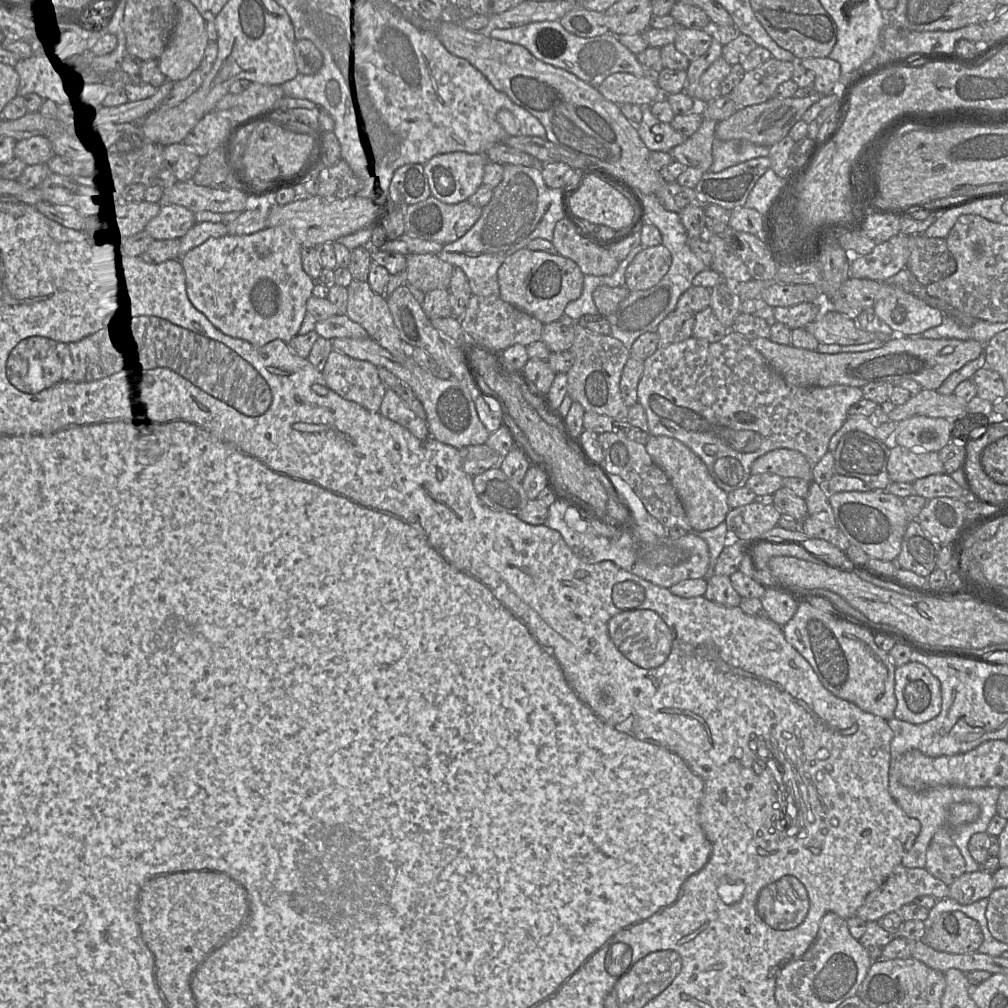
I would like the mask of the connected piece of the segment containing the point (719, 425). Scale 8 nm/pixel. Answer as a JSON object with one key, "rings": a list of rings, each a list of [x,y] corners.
{"rings":[[[734,331],[718,342],[708,342],[691,336],[690,338],[672,343],[666,347],[658,347],[654,354],[643,361],[643,374],[637,387],[638,402],[643,406],[649,426],[648,433],[655,436],[668,436],[675,438],[690,448],[706,465],[711,477],[718,487],[726,493],[742,488],[750,477],[753,462],[760,456],[775,449],[788,448],[802,453],[813,467],[828,451],[829,441],[832,436],[843,426],[848,418],[850,407],[863,398],[862,389],[848,385],[834,385],[830,387],[795,386],[787,383],[756,350],[750,341],[743,335]]]}

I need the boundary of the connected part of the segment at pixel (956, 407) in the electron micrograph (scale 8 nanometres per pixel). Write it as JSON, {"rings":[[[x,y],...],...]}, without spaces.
{"rings":[[[923,389],[888,414],[888,421],[899,423],[915,416],[954,419],[967,412],[967,403],[954,394],[942,395],[936,390]]]}

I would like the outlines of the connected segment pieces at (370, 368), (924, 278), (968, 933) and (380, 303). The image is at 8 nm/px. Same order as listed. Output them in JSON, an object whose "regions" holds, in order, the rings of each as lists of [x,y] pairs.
{"regions":[[[[332,350],[321,372],[339,396],[372,412],[379,412],[387,390],[372,363]]],[[[924,233],[911,234],[909,248],[910,257],[906,266],[924,286],[952,275],[957,269],[946,238],[928,237]]],[[[958,910],[942,913],[924,937],[936,951],[951,954],[974,953],[983,940],[980,924]]],[[[352,280],[347,287],[347,316],[360,324],[368,336],[396,357],[407,357],[387,300],[376,294],[367,281]]]]}

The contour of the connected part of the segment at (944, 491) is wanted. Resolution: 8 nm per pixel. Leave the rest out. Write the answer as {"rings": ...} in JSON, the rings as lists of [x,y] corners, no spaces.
{"rings":[[[932,474],[920,478],[912,483],[915,494],[927,500],[937,497],[950,497],[955,499],[977,499],[971,492],[966,492],[950,475]]]}

